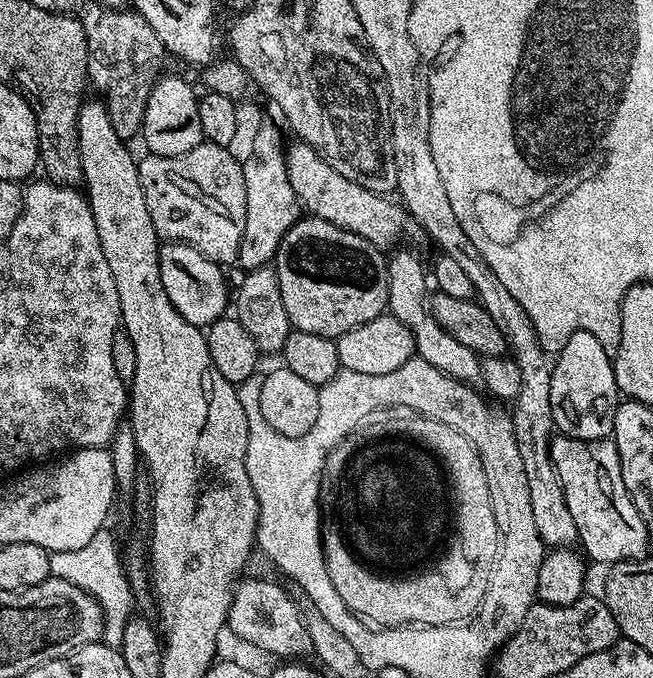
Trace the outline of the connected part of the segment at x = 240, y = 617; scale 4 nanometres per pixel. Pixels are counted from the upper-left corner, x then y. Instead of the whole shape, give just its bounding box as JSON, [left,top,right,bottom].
[227,579,312,658]

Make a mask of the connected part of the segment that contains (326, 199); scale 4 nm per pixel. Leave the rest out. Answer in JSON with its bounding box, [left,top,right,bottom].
[284,143,410,249]

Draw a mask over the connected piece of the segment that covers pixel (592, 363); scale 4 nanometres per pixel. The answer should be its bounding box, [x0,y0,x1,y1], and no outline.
[550,330,622,440]

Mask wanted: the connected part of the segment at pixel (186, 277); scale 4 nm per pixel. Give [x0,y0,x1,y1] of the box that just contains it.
[158,242,229,330]

